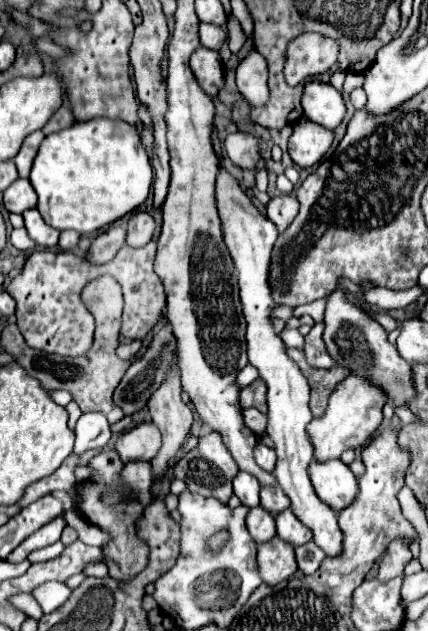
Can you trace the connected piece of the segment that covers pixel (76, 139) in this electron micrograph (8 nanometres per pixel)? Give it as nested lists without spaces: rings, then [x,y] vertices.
[[[92,118],[88,122],[76,122],[72,124],[72,128],[46,136],[40,144],[30,172],[30,182],[38,194],[38,210],[44,222],[58,230],[76,230],[82,236],[92,234],[136,210],[148,198],[152,180],[154,174],[150,158],[140,142],[138,130],[128,122],[112,118]]]

